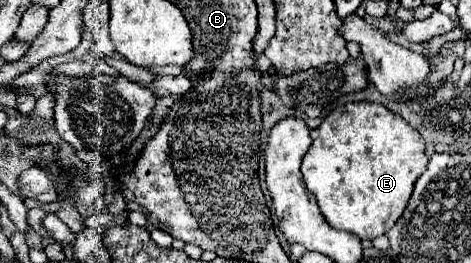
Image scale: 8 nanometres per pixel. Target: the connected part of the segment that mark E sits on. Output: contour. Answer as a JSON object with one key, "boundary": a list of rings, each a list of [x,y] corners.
{"boundary":[[[348,102],[334,108],[316,130],[302,174],[332,228],[374,240],[396,224],[426,166],[422,136],[400,116],[390,114],[382,104]]]}

